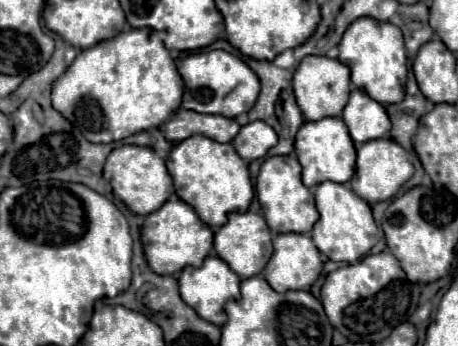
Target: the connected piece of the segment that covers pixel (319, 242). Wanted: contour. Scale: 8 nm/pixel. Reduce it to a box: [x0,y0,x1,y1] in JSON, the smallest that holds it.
[311,181,377,263]

